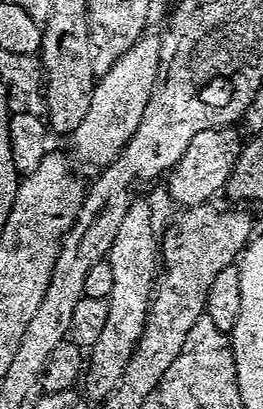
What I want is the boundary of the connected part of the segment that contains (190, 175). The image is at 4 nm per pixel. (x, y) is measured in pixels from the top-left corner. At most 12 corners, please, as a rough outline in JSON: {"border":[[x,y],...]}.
{"border":[[235,127],[204,128],[168,171],[179,207],[220,194],[244,145]]}

